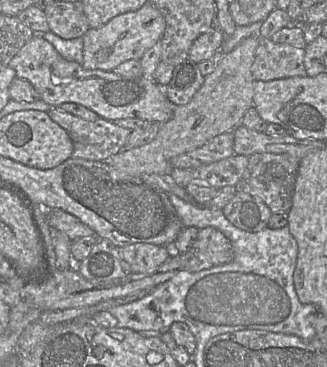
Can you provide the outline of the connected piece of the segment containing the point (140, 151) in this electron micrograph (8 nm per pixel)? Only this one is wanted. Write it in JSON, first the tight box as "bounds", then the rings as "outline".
{"bounds":[102,36,262,177],"outline":[[[250,36],[243,40],[234,50],[224,54],[215,70],[205,77],[204,84],[191,101],[186,105],[175,106],[172,118],[161,125],[153,141],[140,147],[123,149],[118,154],[102,161],[106,161],[116,170],[131,176],[139,177],[144,174],[153,173],[170,174],[170,171],[173,169],[171,160],[174,157],[203,146],[217,135],[232,132],[241,124],[245,113],[253,107],[254,82],[256,80],[251,73],[251,67],[254,62],[255,52],[259,45],[260,37],[262,36]]]}

